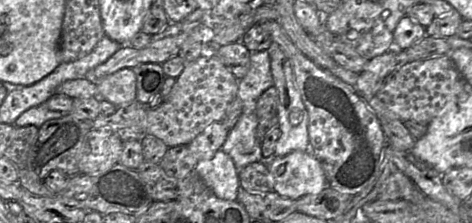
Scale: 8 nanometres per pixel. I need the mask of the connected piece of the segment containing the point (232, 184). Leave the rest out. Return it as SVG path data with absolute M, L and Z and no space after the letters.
M218 150L212 158L199 160L194 170L218 198L237 200L239 170L227 153Z

